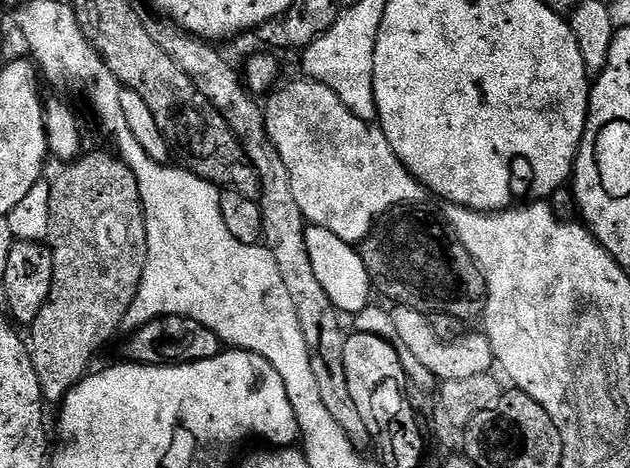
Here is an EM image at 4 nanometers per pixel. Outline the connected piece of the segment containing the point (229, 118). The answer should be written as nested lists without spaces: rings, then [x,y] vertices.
[[[157,16],[145,18],[148,35],[152,35],[152,43],[192,79],[196,91],[204,95],[206,102],[217,111],[232,127],[242,144],[244,155],[250,161],[260,183],[262,196],[257,198],[262,216],[261,244],[272,251],[272,259],[276,259],[276,267],[280,270],[280,279],[284,279],[284,287],[292,299],[292,307],[296,311],[296,319],[300,323],[300,331],[304,335],[304,343],[308,347],[308,359],[312,365],[312,376],[316,378],[316,387],[320,390],[320,399],[324,407],[328,407],[332,419],[336,419],[340,431],[350,441],[357,451],[371,448],[372,442],[367,427],[360,417],[356,403],[348,395],[348,379],[341,359],[332,363],[331,345],[337,346],[343,338],[342,325],[338,308],[324,295],[324,287],[320,287],[320,279],[316,279],[316,271],[312,271],[312,263],[308,259],[306,246],[306,231],[308,222],[302,217],[302,212],[292,199],[292,187],[288,180],[288,171],[280,160],[280,155],[272,147],[266,131],[266,115],[261,104],[257,105],[255,98],[244,86],[240,73],[226,62],[224,54],[213,44],[202,39],[195,39],[180,29],[168,24]]]

